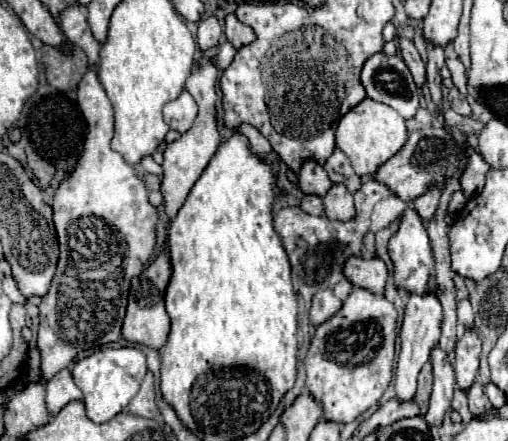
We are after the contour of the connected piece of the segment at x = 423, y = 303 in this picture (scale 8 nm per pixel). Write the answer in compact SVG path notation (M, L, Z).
M433 294L427 296L409 296L407 308L405 308L405 318L403 318L403 326L401 326L401 352L399 352L399 360L397 360L397 372L395 372L395 392L397 392L397 400L399 402L411 402L417 390L417 376L419 370L423 368L423 364L429 360L431 348L439 342L439 328L441 328L441 304Z

